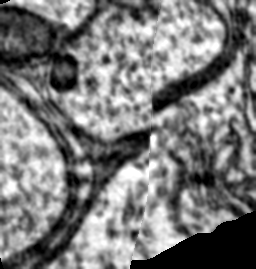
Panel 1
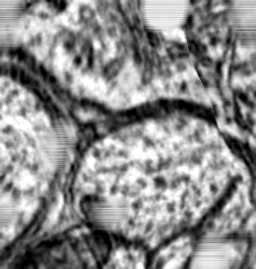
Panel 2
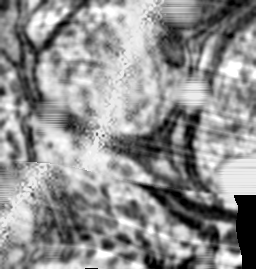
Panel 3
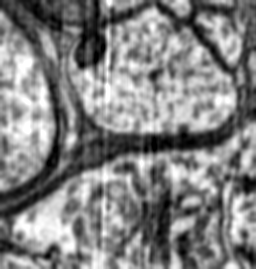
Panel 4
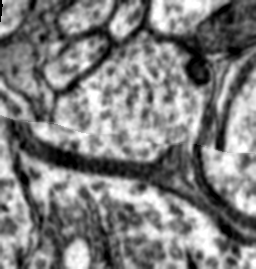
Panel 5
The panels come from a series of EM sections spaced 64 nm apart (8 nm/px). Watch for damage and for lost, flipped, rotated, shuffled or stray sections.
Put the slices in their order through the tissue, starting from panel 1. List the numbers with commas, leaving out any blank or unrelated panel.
1, 4, 2, 3, 5

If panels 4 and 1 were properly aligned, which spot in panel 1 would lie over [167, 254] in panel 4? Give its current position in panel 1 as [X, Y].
[222, 193]

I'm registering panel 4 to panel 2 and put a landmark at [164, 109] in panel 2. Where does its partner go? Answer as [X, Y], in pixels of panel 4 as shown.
[171, 142]

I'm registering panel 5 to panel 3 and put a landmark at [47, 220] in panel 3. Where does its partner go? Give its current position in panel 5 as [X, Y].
[103, 250]

